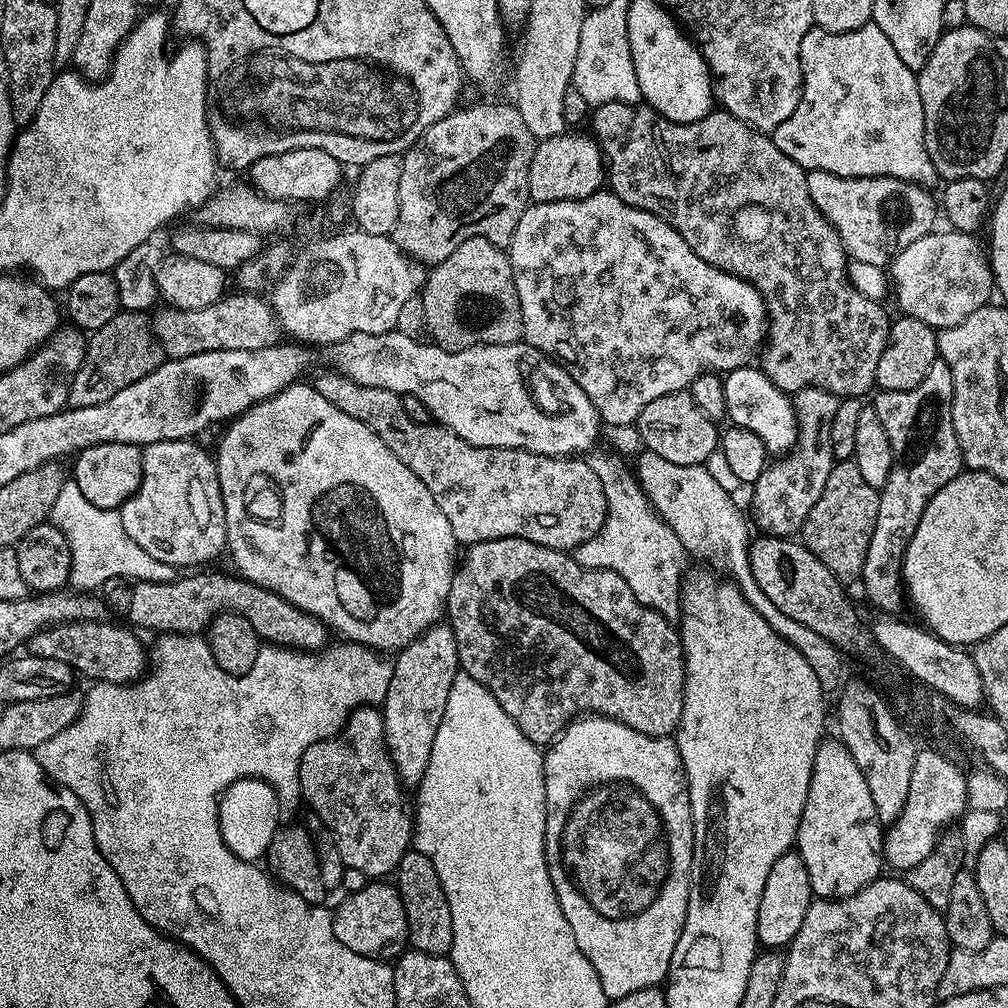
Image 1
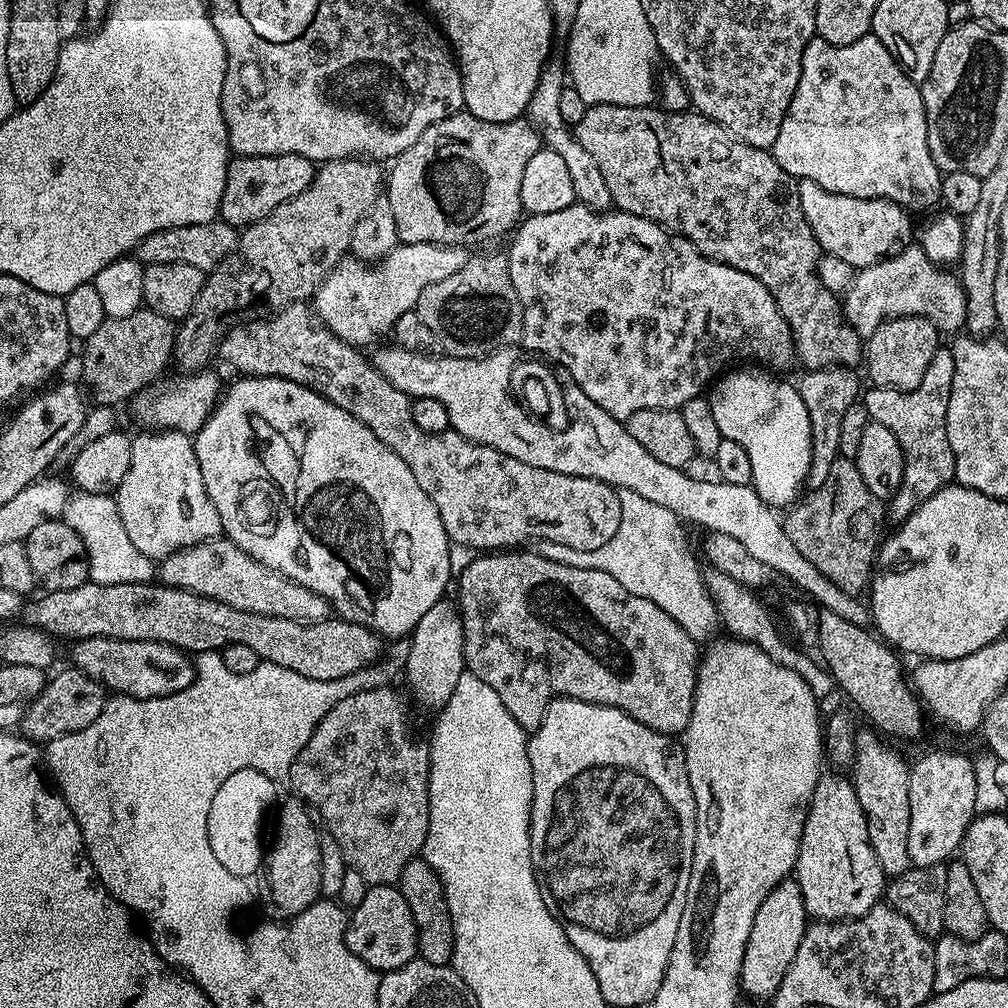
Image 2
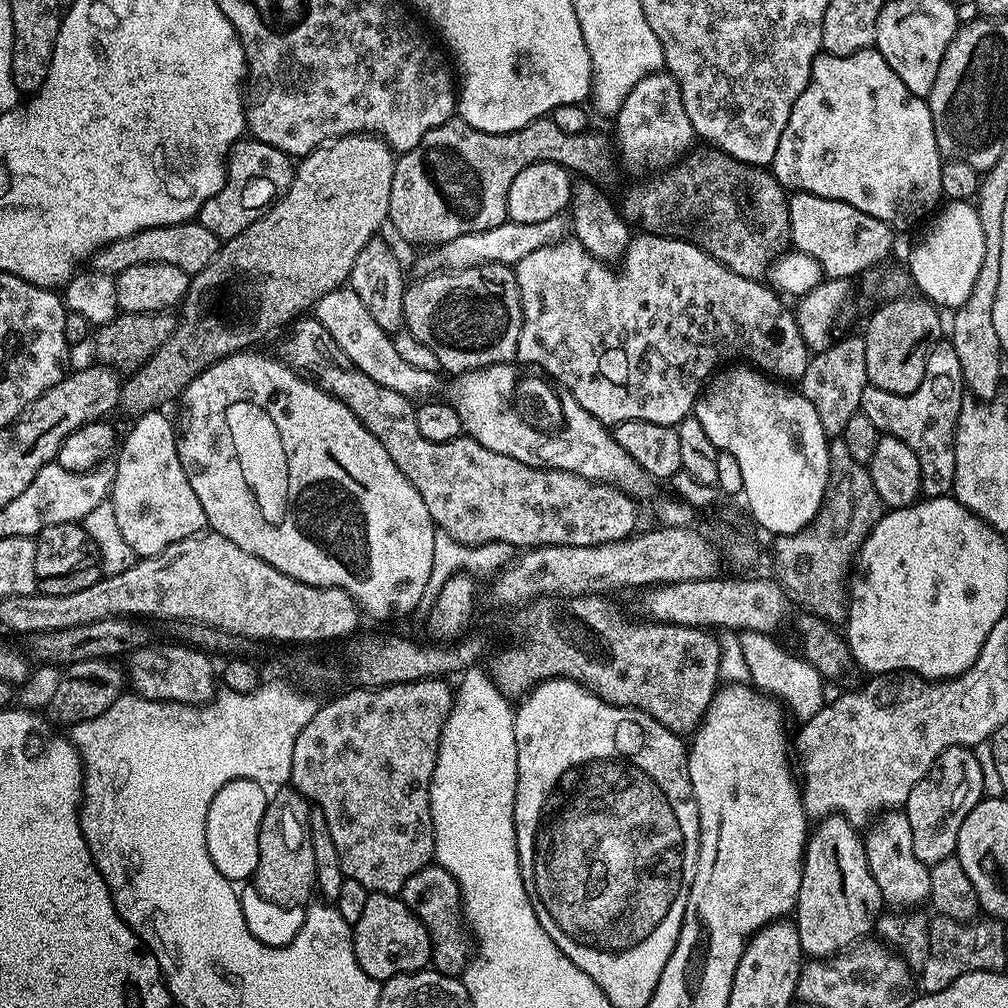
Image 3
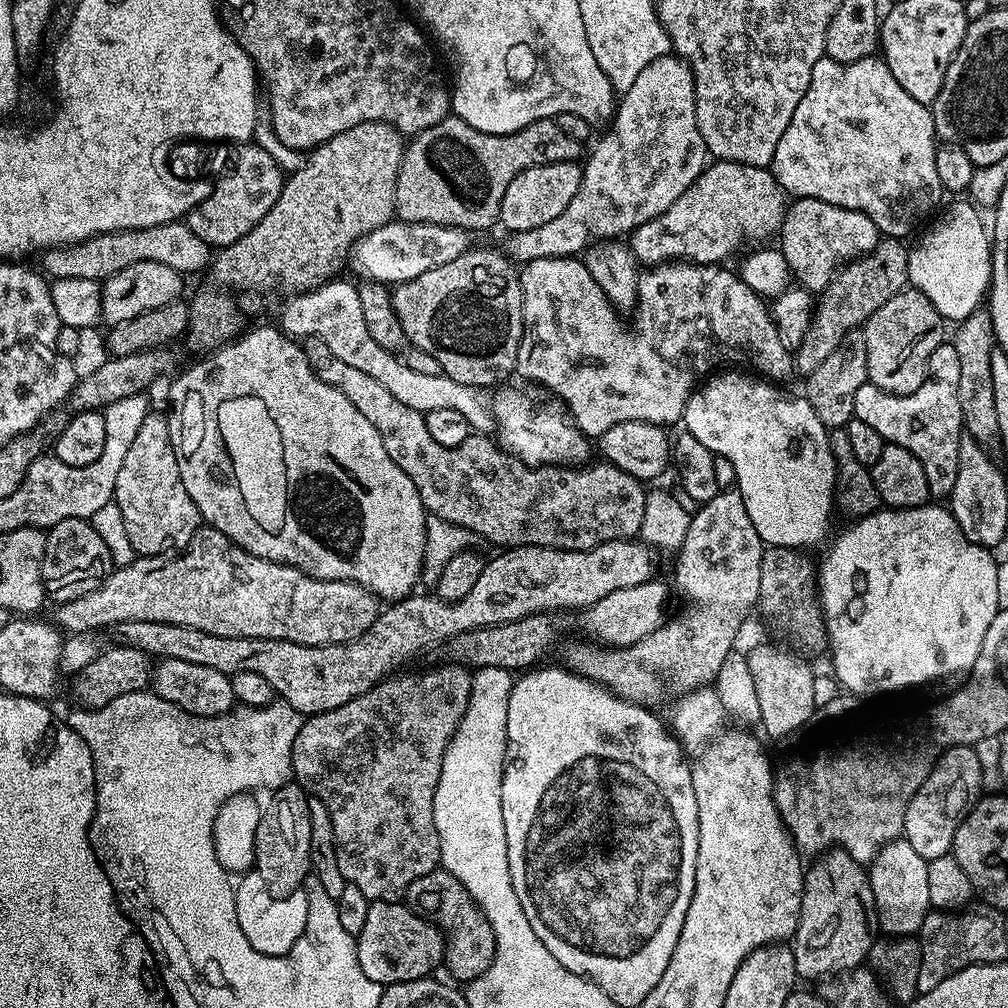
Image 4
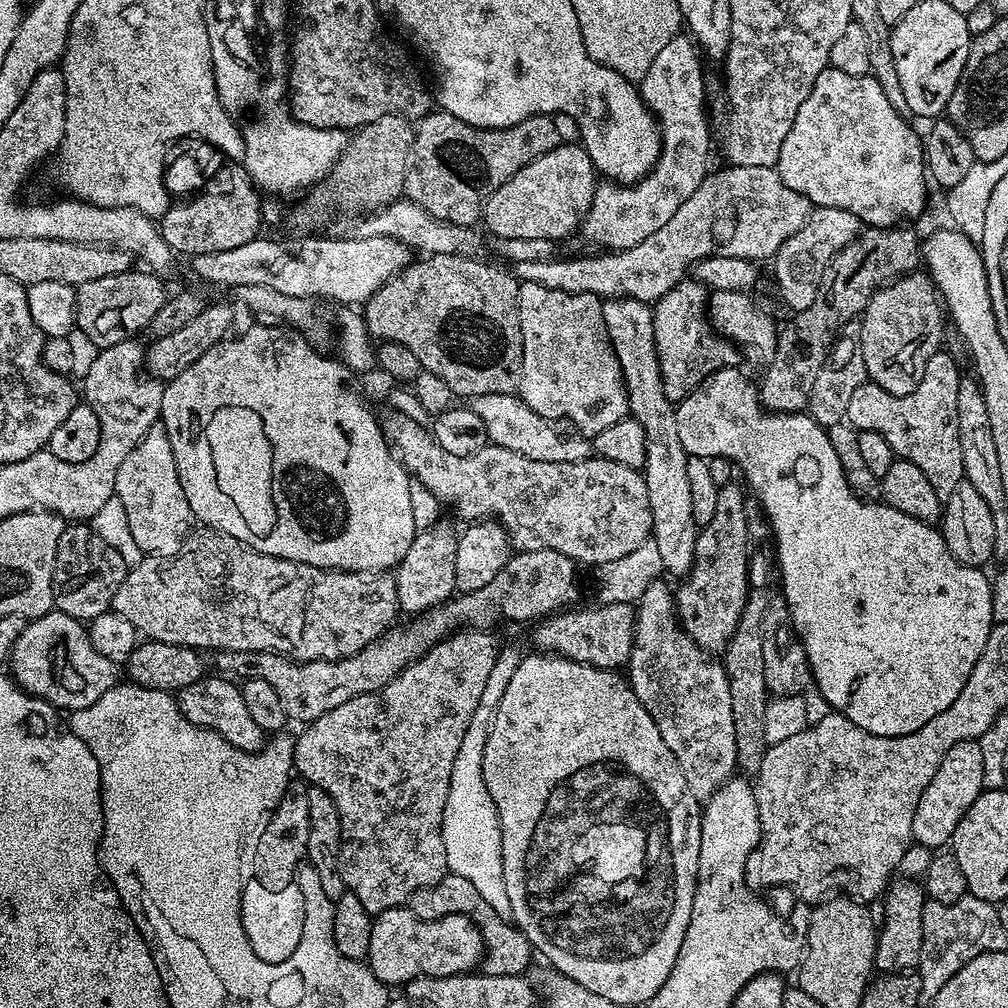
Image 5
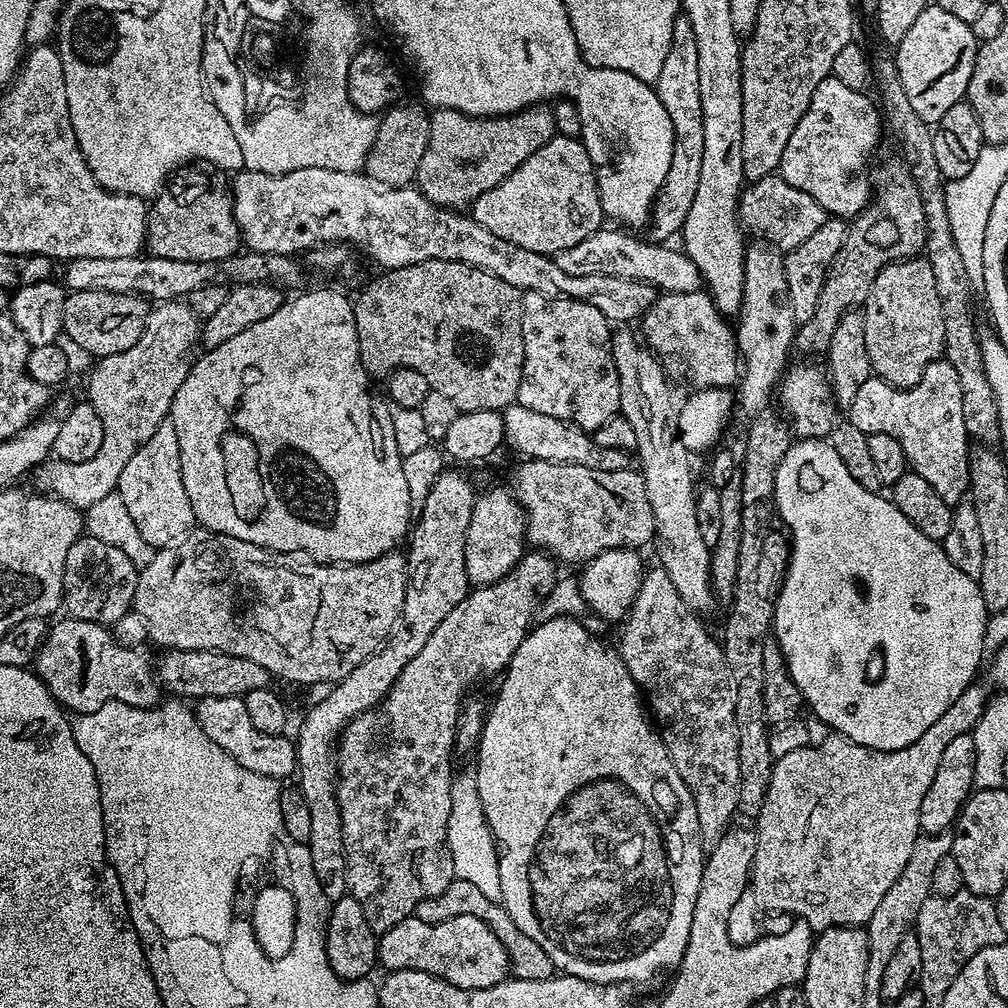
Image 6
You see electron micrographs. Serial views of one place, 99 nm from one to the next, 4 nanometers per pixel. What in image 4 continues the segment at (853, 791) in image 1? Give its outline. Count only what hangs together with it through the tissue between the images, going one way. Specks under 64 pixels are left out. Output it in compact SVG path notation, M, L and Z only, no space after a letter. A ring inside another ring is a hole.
M833 847L823 853L813 864L816 865L813 868L809 867L804 877L800 921L790 947L794 954L797 977L804 979L805 976L808 980L820 982L825 978L835 978L861 967L869 959L874 947L874 941L877 939L875 936L878 936L878 925L874 894L868 881L865 865L859 864L849 852L838 847Z

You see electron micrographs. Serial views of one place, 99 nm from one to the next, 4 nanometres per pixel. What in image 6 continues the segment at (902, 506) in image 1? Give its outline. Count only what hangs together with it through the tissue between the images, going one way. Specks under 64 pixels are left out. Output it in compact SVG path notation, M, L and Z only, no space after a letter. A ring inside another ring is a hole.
M941 358L926 366L926 374L922 374L920 381L912 388L896 388L879 378L869 378L866 382L862 382L858 395L846 410L846 420L863 432L881 432L895 438L898 446L902 446L906 454L909 469L926 478L926 482L934 486L938 498L953 506L965 499L970 488L968 482L970 434L966 430L962 414L962 386L958 386L958 374L948 360Z

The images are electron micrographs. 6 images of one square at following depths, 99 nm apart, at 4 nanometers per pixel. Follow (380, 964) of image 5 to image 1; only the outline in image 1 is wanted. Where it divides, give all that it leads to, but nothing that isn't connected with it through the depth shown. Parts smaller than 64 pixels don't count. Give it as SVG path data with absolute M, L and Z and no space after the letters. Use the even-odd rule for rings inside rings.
M369 882L362 890L347 893L343 897L345 900L332 912L332 925L334 938L338 938L342 946L350 946L354 954L374 956L388 962L405 951L408 927L400 893L391 883L384 883L388 882Z

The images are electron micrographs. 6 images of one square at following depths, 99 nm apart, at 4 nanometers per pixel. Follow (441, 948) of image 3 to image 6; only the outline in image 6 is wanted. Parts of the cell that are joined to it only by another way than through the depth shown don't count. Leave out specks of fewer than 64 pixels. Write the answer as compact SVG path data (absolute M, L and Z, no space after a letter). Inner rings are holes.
M452 880L450 886L446 886L446 890L442 890L442 894L418 902L414 914L422 922L430 922L431 924L446 922L450 918L462 918L463 916L478 918L482 922L486 922L486 926L490 926L490 930L494 930L498 942L502 942L502 946L508 955L511 975L515 979L550 980L557 975L558 969L550 958L550 954L546 954L546 950L542 950L538 946L538 942L534 942L530 938L530 934L522 934L522 930L518 930L514 918L510 918L510 914L505 910L503 903L486 898L486 894L482 894L482 890L477 890L471 882Z

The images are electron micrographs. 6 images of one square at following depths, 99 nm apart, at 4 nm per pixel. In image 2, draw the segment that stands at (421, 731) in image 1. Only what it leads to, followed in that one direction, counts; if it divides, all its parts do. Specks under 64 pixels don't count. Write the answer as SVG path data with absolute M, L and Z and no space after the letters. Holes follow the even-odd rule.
M448 599L434 602L434 606L418 618L410 633L410 658L406 658L406 666L402 670L402 677L408 683L407 695L412 695L422 707L433 710L442 709L446 702L450 702L450 694L454 694L458 678L462 678L466 671L460 606L455 599Z

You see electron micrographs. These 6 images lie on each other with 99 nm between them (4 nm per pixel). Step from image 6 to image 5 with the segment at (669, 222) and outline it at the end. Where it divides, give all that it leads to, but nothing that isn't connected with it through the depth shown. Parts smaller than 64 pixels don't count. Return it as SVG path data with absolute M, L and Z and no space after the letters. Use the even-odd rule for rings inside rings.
M677 34L670 42L666 42L658 58L654 58L650 70L639 81L638 91L662 133L660 156L652 170L634 184L621 186L616 182L597 183L596 192L592 195L592 206L580 222L579 235L602 244L607 250L629 248L642 242L642 238L650 238L650 234L662 230L662 226L666 226L666 222L670 222L670 218L678 214L682 204L698 190L698 186L702 186L710 171L708 151L712 148L712 136L708 133L708 116L704 113L704 64L699 55L701 53L691 35Z

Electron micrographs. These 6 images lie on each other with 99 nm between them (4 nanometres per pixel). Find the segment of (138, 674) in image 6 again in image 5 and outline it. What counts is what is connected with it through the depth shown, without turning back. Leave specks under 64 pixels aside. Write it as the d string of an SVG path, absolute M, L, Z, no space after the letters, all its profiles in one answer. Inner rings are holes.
M53 610L45 616L29 619L10 653L11 679L25 692L44 700L57 710L85 708L118 683L117 661L104 657L91 645L85 625L65 612Z

